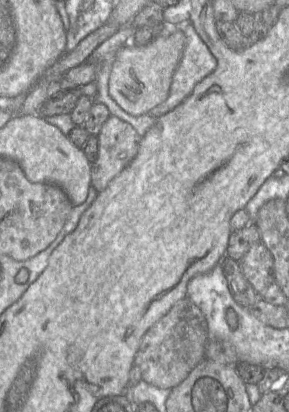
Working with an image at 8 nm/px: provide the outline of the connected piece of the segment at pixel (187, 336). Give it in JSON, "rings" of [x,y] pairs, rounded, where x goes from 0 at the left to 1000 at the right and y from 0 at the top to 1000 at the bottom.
{"rings":[[[640,721],[502,808],[464,886],[484,896],[495,925],[561,944],[595,944],[709,871],[716,833],[716,779],[696,752]]]}

